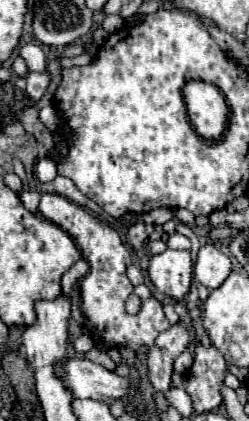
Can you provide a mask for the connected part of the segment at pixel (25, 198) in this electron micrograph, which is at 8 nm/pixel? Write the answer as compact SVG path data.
M29 190L20 192L19 196L26 209L33 213L37 212L41 197L40 193L37 191Z

